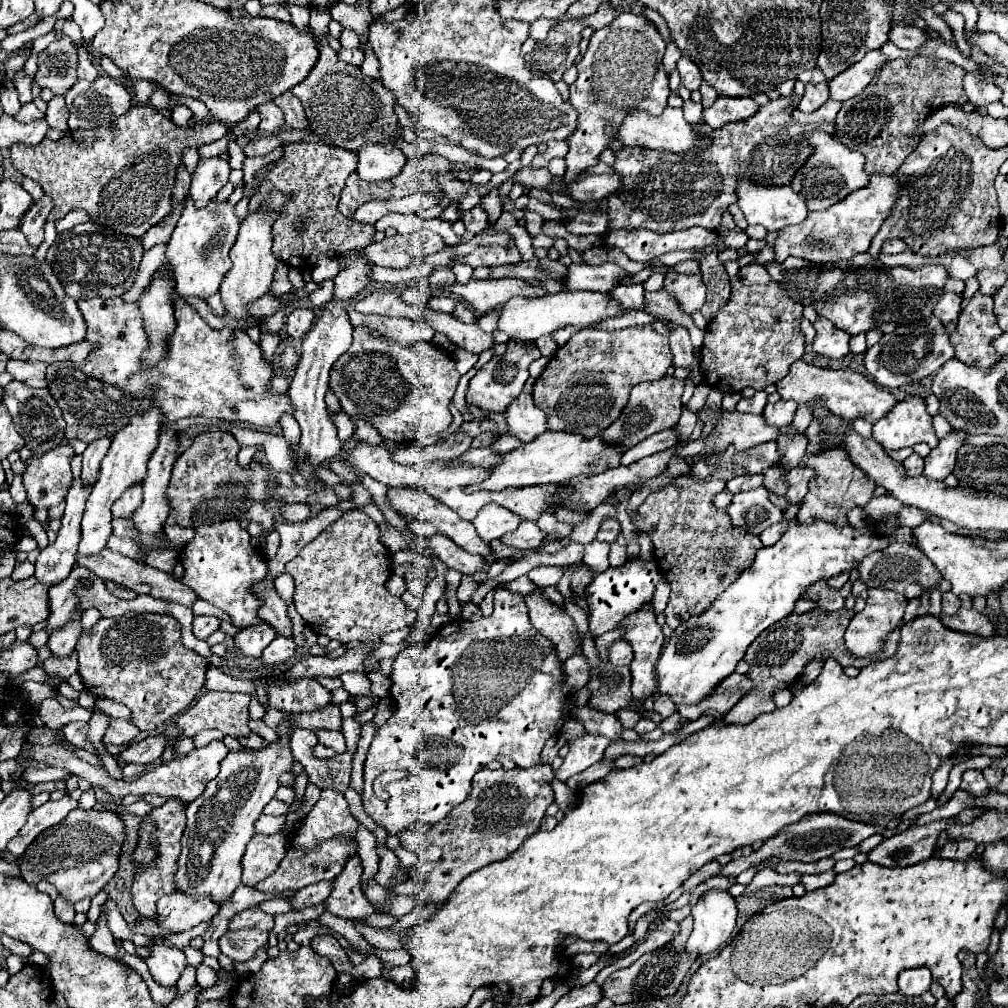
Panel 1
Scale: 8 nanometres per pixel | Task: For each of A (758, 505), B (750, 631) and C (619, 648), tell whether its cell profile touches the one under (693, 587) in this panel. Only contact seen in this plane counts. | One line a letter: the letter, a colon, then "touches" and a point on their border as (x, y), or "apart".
A: touches (740, 526)
B: touches (721, 592)
C: apart

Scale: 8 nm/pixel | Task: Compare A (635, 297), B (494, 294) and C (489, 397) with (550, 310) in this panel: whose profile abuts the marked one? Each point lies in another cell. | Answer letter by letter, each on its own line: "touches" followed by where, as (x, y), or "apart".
A: touches (617, 300)
B: touches (521, 295)
C: touches (522, 341)

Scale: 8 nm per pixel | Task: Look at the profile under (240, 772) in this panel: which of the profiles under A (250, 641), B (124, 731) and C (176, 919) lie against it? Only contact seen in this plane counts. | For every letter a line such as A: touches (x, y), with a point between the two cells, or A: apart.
A: apart
B: apart
C: touches (199, 894)

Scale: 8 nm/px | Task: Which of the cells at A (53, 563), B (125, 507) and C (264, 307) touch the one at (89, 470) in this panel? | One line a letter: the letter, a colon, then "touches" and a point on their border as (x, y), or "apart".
A: touches (86, 482)
B: apart
C: apart

